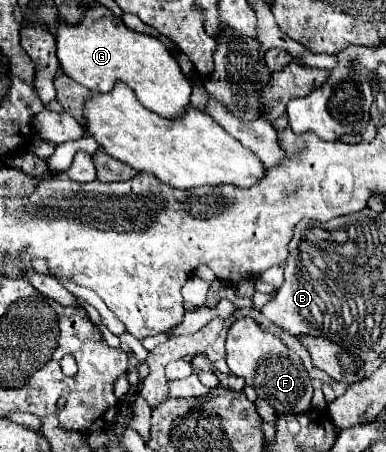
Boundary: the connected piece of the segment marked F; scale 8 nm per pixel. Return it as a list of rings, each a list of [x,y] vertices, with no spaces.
[[[250,317],[236,319],[228,329],[226,363],[230,371],[250,385],[260,399],[270,403],[276,411],[308,411],[312,399],[312,383],[302,359],[288,349],[282,339],[260,327]]]

